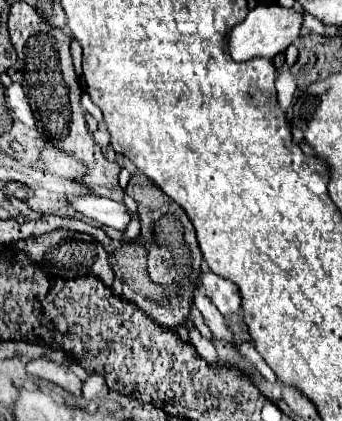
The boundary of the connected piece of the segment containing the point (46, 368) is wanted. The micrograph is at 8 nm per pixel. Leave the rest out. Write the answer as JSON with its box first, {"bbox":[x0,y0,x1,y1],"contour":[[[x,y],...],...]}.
{"bbox":[27,357,81,397],"contour":[[[45,357],[29,361],[27,373],[33,375],[33,377],[39,377],[39,379],[45,379],[49,383],[55,383],[55,385],[63,387],[73,397],[79,397],[81,395],[81,381],[79,381],[79,377],[73,371],[69,371],[69,367],[55,365],[53,361],[49,361]]]}

